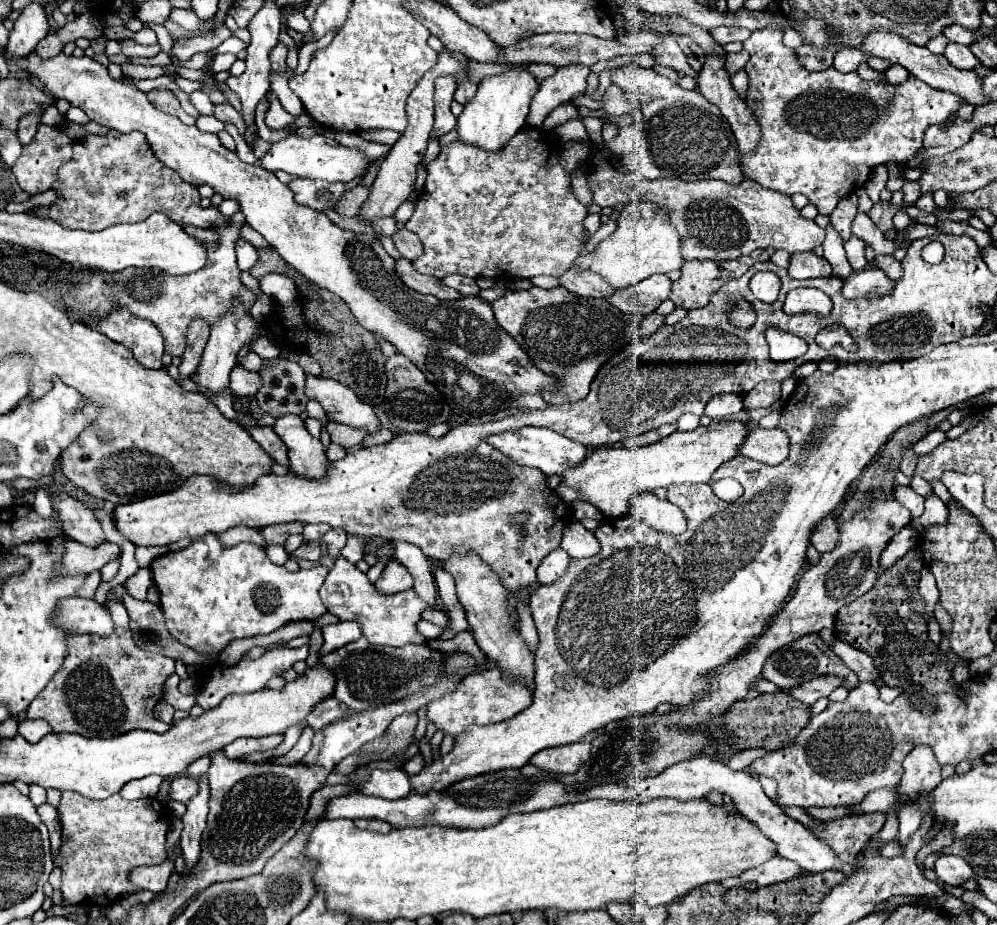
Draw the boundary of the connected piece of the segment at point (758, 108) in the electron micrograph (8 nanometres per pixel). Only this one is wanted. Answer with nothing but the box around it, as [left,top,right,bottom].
[741,28,961,214]

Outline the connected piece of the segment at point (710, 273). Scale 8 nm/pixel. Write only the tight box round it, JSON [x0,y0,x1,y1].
[671,256,751,310]

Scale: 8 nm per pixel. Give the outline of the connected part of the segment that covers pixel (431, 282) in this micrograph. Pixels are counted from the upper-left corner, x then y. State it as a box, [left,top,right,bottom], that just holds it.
[395,258,463,300]

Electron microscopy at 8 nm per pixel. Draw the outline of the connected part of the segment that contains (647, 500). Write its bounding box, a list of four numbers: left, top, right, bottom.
[629,494,687,534]

